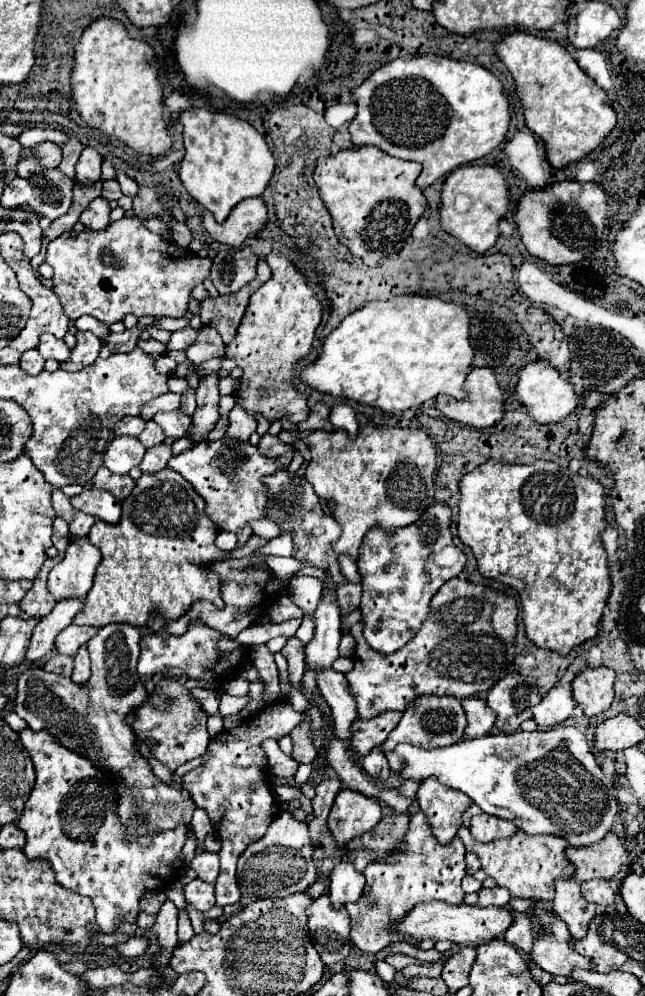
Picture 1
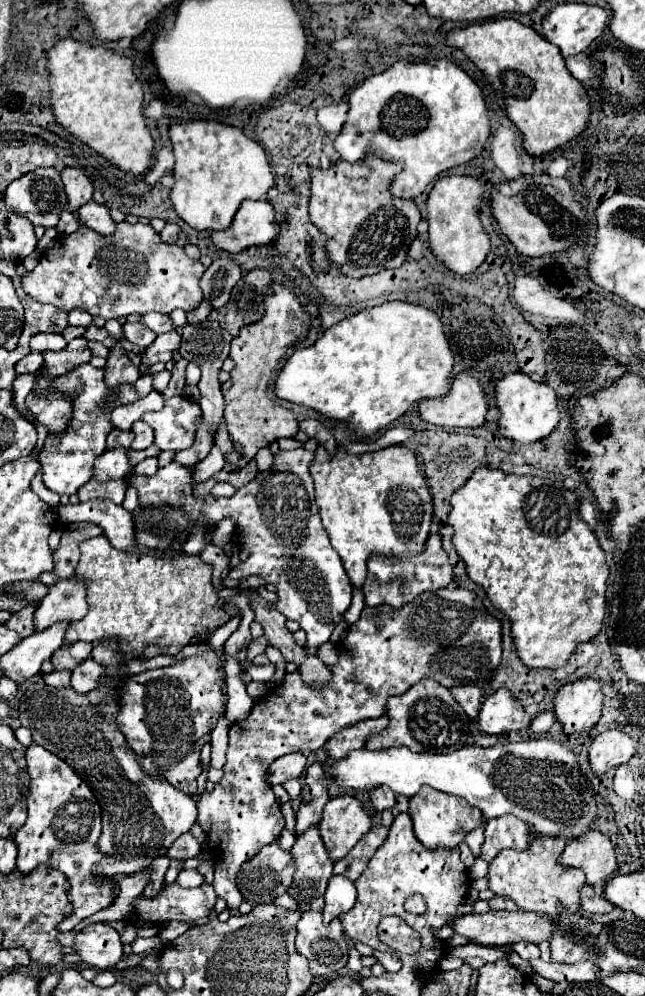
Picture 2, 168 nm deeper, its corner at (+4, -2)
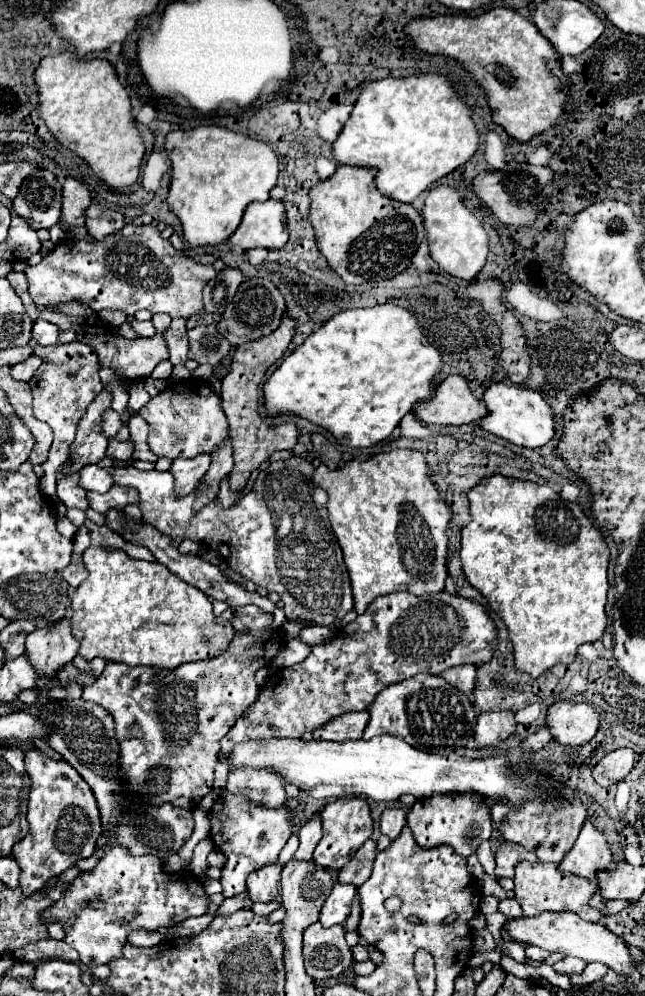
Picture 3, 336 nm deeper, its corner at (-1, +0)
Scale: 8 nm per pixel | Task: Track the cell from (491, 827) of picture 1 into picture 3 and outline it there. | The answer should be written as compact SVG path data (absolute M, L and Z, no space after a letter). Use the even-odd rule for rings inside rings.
M502 842L496 848L494 858L496 858L496 876L498 878L502 878L502 876L512 878L514 876L514 866L520 860L530 860L530 862L536 862L538 860L530 850L524 850L522 846L510 844L510 842Z

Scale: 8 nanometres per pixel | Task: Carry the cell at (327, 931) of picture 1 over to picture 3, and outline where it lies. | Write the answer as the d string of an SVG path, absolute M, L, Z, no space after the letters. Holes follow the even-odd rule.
M314 922L304 930L304 966L310 978L324 980L340 976L354 964L352 950L344 940L344 926L322 928Z

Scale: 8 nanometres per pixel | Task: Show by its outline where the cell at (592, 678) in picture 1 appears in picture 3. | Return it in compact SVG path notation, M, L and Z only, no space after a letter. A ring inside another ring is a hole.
M560 700L548 708L546 726L560 744L580 746L594 738L600 716L590 702Z

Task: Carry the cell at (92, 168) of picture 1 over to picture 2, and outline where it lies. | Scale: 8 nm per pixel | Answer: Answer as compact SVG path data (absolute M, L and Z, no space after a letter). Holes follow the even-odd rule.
M63 168L61 180L69 202L69 212L77 212L85 202L93 198L93 184L81 168Z

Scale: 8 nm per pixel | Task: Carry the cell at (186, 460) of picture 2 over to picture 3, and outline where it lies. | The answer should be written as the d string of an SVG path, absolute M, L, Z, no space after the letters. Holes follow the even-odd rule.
M198 454L196 458L178 458L172 462L170 472L178 482L178 494L188 494L202 480L210 466L210 454Z

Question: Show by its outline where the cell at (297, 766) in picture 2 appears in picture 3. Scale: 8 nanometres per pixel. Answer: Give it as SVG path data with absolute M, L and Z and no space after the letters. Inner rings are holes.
M240 768L228 774L228 790L230 792L244 792L244 796L252 798L254 802L268 806L268 808L278 808L286 802L286 792L284 792L286 778L274 770L266 768Z

